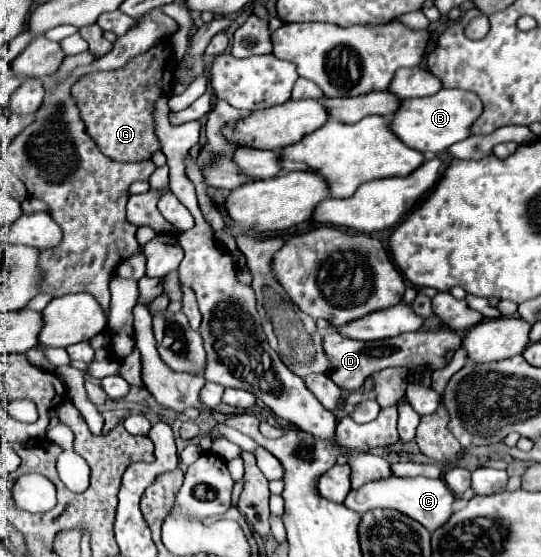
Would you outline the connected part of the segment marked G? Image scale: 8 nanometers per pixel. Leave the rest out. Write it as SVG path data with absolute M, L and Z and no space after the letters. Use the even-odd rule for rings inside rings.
M160 41L154 49L150 49L150 53L144 53L142 57L130 61L126 69L118 69L116 73L90 73L76 81L72 97L76 97L78 101L86 131L106 157L120 161L142 161L144 157L152 157L152 153L160 149L154 135L152 105L158 97L166 95L172 89L176 65L172 42L168 45L166 41ZM166 71L167 87L162 89Z

